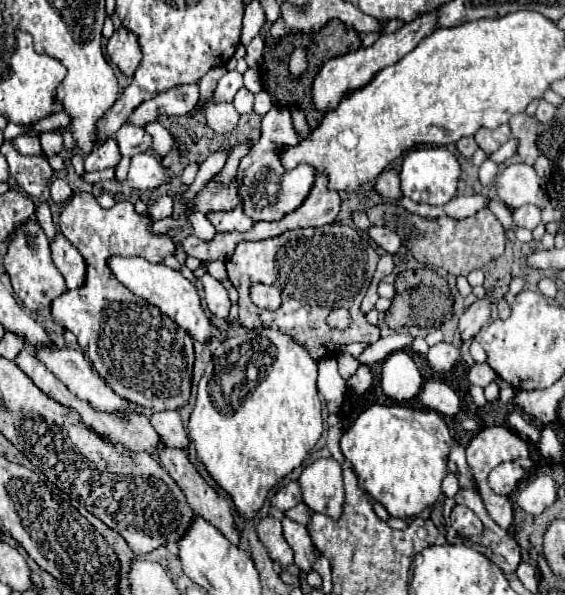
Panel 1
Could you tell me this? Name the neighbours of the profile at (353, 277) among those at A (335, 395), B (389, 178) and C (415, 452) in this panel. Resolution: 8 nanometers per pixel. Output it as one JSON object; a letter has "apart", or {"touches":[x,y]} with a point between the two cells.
{"A":{"touches":[326,356]},"B":"apart","C":"apart"}

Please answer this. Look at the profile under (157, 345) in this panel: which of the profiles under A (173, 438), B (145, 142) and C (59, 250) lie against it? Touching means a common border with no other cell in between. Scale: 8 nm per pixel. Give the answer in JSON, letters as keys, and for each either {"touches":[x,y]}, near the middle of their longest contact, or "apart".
{"A":{"touches":[163,410]},"B":"apart","C":{"touches":[79,254]}}

